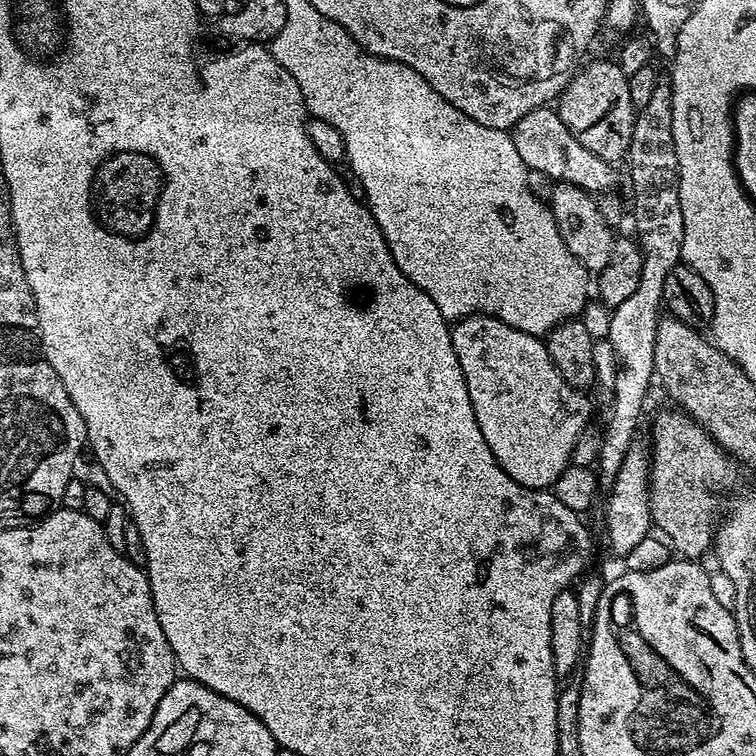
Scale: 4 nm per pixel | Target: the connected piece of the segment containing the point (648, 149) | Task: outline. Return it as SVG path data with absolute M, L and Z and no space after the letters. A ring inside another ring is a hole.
M668 82L657 83L654 94L650 94L646 106L636 114L630 146L626 153L628 176L632 179L632 200L630 196L630 220L636 223L635 239L642 254L642 274L638 278L638 290L626 298L617 308L611 309L610 334L607 347L612 347L620 369L612 384L612 417L602 428L604 441L598 461L598 479L601 489L611 490L618 470L626 460L626 454L633 447L632 440L640 415L644 412L644 399L648 387L654 384L654 334L662 315L662 301L666 274L681 263L682 210L678 194L678 154L674 146L674 118L672 117L672 86Z

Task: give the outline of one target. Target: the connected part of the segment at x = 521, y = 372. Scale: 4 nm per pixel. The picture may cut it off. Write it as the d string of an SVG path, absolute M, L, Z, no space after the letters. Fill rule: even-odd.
M479 314L468 316L465 320L455 321L451 325L451 329L454 354L458 354L458 366L462 366L462 378L466 378L466 390L470 390L470 402L474 406L474 418L478 418L478 430L482 430L482 438L486 438L486 446L490 446L494 458L498 458L498 466L502 466L502 470L506 474L510 474L510 478L514 478L514 482L518 482L522 486L537 490L551 489L555 485L556 479L572 463L574 442L578 442L578 438L583 434L585 428L589 427L591 420L588 419L592 416L592 404L584 397L587 395L581 389L571 388L566 382L566 378L562 378L562 374L558 374L548 353L548 345L541 337L531 336L522 330L514 330L514 326L506 326L506 322L502 322L497 316Z

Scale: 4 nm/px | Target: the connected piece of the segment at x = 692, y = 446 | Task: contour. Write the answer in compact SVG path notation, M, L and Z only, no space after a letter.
M679 410L671 411L660 412L652 420L648 469L652 523L677 557L699 561L716 538L722 516L720 494L739 482L742 468L695 418Z

